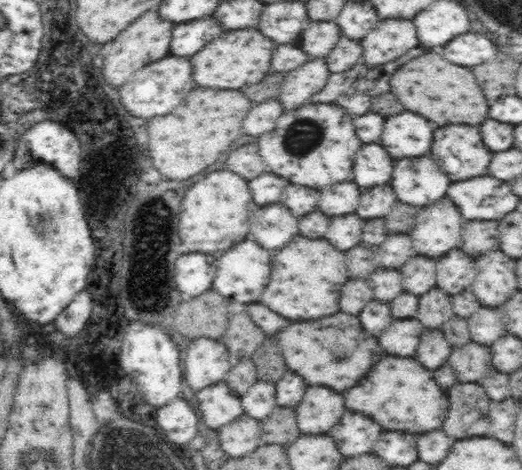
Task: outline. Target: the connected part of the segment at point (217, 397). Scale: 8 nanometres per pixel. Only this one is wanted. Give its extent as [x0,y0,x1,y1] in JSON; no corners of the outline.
[196,381,243,428]

